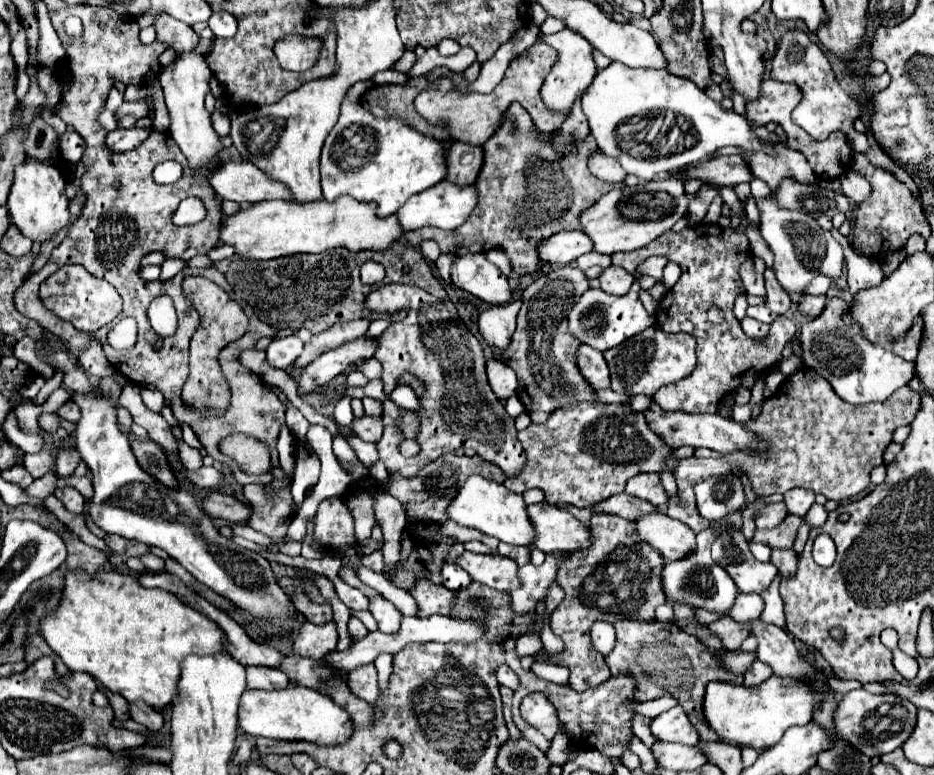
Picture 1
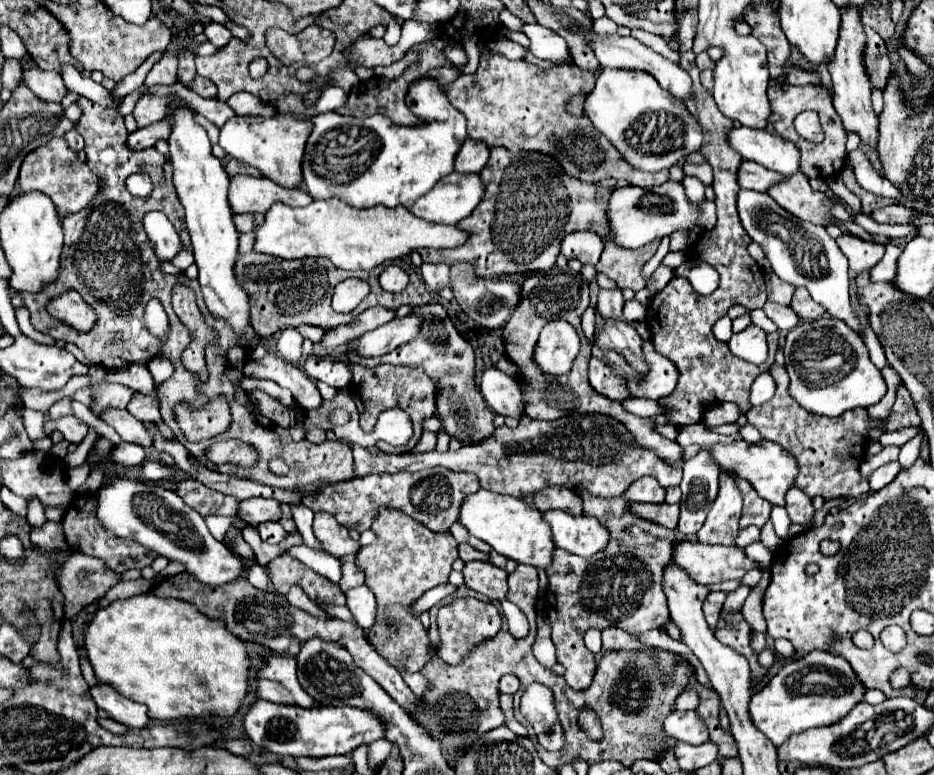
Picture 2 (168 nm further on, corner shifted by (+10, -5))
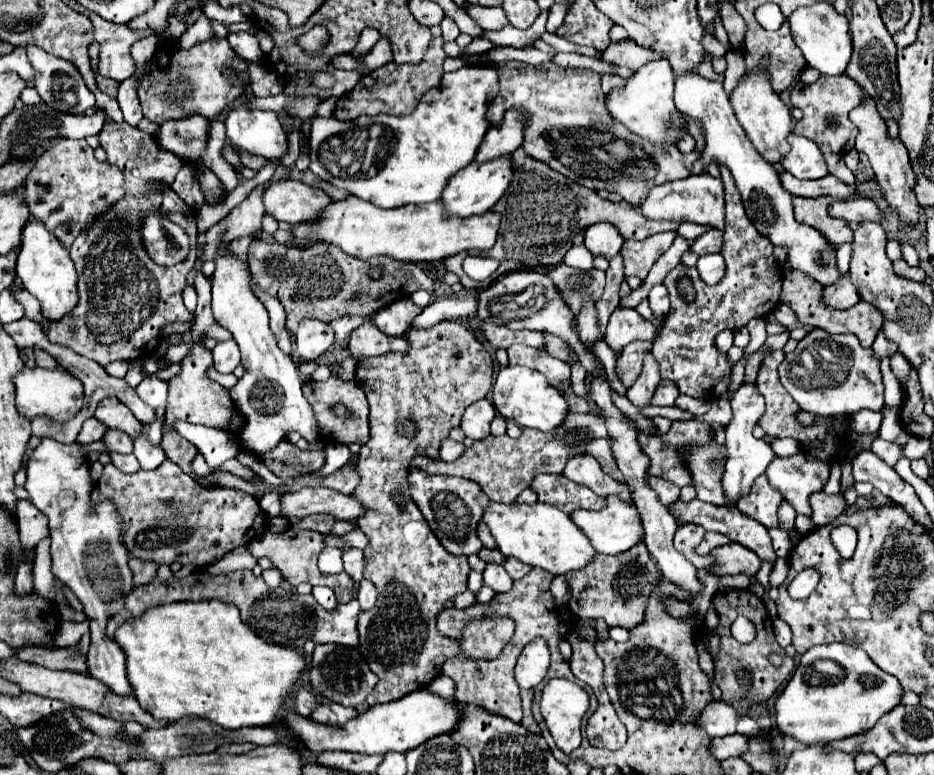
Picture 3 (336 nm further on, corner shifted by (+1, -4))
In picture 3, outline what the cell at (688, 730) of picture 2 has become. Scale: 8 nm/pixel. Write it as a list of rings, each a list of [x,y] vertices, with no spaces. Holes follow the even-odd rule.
[[[714,701],[702,711],[696,725],[702,727],[710,737],[724,737],[736,731],[738,717],[740,713],[732,705],[724,701]]]

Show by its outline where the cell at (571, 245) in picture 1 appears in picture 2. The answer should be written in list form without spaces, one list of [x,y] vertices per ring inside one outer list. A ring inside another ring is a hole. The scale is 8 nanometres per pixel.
[[[571,232],[563,238],[559,252],[567,260],[575,258],[581,264],[597,264],[603,248],[605,246],[603,246],[599,234],[595,234],[595,232]]]

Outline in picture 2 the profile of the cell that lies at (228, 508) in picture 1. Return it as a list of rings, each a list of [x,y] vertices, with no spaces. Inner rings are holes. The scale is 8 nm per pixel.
[[[249,498],[239,502],[237,516],[243,518],[251,528],[257,528],[263,522],[277,522],[281,518],[281,508],[277,500]]]

